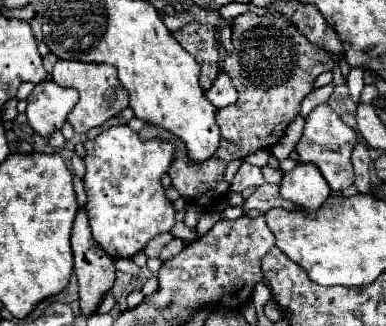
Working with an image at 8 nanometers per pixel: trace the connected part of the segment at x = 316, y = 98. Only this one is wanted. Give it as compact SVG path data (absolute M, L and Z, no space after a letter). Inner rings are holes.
M329 84L313 90L303 102L301 102L301 110L299 110L299 116L307 116L315 106L319 104L325 104L328 101L329 96L333 93L333 84Z

